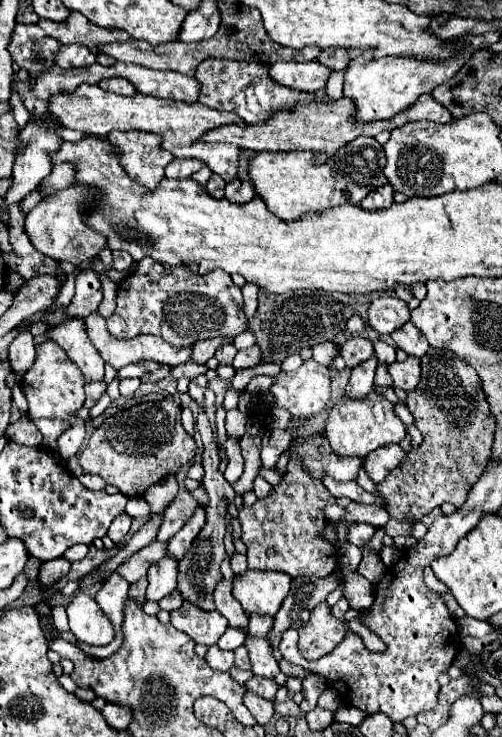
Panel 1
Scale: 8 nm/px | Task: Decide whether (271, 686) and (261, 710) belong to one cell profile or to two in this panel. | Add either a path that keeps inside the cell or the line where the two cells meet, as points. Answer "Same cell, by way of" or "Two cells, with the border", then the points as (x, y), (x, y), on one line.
Two cells, with the border (246, 691), (255, 693), (255, 695), (264, 697), (265, 699), (268, 699), (269, 701), (273, 702)

